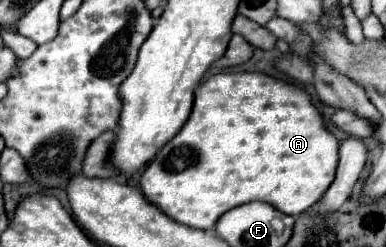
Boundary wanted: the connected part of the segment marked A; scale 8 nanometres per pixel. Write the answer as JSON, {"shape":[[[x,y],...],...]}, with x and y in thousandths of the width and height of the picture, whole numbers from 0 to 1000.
{"shape":[[[570,291],[513,348],[492,478],[466,534],[404,623],[363,721],[383,810],[446,891],[539,931],[560,891],[637,818],[694,818],[725,858],[772,874],[819,826],[865,737],[876,567],[845,518],[834,462],[793,364],[684,291]]]}

